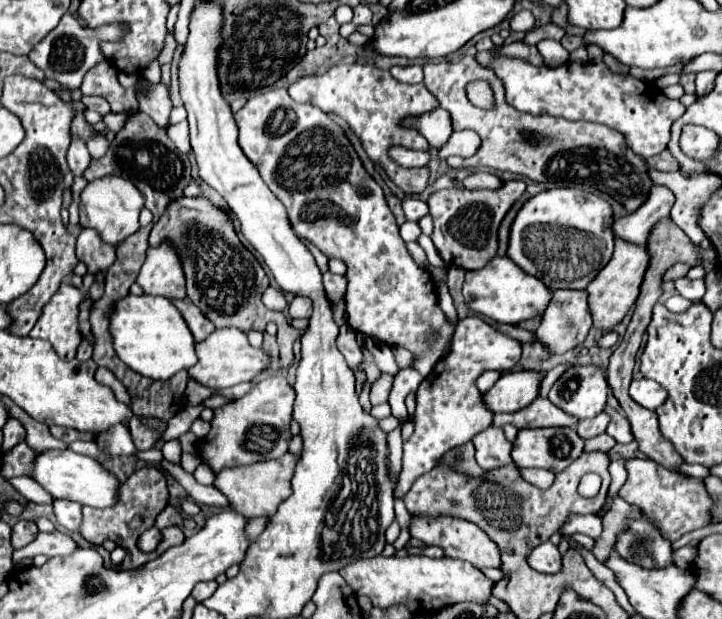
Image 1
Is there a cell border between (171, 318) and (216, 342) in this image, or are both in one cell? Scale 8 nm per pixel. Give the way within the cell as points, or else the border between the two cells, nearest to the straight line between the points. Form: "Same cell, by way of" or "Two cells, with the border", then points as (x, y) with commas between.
Two cells, with the border (188, 371), (192, 366), (195, 366), (195, 363), (198, 363), (198, 357), (195, 349), (195, 345), (197, 343)

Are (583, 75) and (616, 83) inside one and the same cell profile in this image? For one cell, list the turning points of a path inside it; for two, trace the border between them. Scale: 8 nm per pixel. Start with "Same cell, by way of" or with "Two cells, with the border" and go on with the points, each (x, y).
Same cell, by way of (599, 84)

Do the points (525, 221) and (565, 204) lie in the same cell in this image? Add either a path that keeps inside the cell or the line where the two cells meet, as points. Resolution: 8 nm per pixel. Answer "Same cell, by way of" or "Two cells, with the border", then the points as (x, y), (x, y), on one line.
Same cell, by way of (545, 217)

